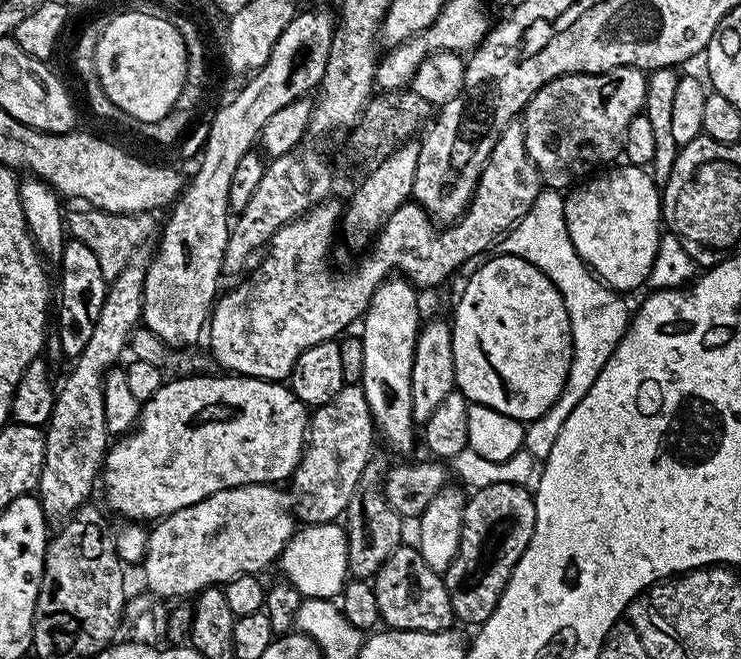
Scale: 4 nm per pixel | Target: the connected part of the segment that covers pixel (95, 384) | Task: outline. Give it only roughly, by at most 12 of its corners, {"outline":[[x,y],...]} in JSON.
{"outline":[[143,263],[108,285],[98,326],[56,388],[38,499],[63,522],[110,447],[104,376],[142,320]]}

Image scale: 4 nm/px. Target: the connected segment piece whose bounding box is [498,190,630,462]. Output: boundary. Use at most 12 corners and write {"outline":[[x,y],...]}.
{"outline":[[541,190],[499,241],[554,282],[572,358],[523,449],[548,460],[566,418],[630,327],[627,299],[588,267],[564,196]]}

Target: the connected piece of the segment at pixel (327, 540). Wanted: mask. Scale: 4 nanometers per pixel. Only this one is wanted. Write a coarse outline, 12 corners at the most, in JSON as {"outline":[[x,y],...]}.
{"outline":[[339,523],[304,524],[279,575],[301,597],[332,600],[350,579]]}

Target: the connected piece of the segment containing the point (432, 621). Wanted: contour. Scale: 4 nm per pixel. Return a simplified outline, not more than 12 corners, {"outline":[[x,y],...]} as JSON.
{"outline":[[401,543],[371,581],[389,629],[453,627],[443,575]]}

